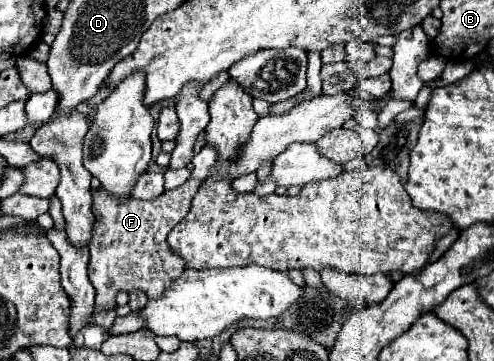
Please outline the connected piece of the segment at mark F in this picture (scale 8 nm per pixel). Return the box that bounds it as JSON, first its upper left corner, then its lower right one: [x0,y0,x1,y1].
[88,178,200,308]

